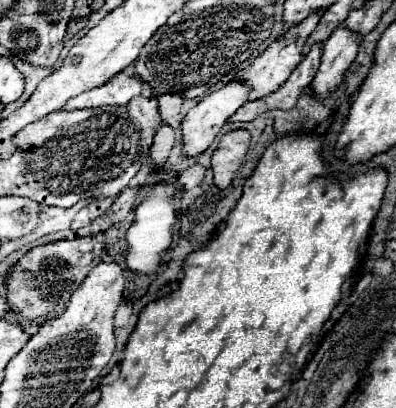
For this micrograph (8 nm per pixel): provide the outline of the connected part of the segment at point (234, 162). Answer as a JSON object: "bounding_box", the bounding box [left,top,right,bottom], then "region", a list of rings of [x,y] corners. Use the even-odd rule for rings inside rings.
{"bounding_box":[213,130,251,188],"region":[[[233,130],[221,138],[219,148],[213,152],[213,176],[219,188],[231,186],[249,150],[249,142],[251,142],[251,132],[247,130]]]}

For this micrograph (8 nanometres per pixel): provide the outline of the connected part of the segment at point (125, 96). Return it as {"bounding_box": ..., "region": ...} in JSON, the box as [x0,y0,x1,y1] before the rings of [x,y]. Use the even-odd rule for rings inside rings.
{"bounding_box":[65,72,143,110],"region":[[[125,72],[113,76],[109,84],[103,84],[101,88],[83,92],[81,96],[75,96],[69,100],[65,110],[81,110],[81,108],[97,108],[97,106],[125,106],[133,96],[141,94],[143,86],[141,80],[135,76],[127,76]]]}

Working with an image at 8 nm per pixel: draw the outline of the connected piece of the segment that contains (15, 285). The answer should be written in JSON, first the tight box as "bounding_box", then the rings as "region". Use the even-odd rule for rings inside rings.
{"bounding_box":[5,238,105,324],"region":[[[75,238],[75,240],[63,240],[53,242],[45,246],[37,246],[31,252],[27,252],[9,274],[9,280],[5,280],[7,286],[7,302],[13,308],[13,314],[17,318],[29,318],[31,322],[43,324],[51,320],[55,314],[63,310],[63,306],[69,302],[71,294],[77,290],[81,280],[85,280],[87,272],[101,262],[105,252],[105,244],[97,238]]]}

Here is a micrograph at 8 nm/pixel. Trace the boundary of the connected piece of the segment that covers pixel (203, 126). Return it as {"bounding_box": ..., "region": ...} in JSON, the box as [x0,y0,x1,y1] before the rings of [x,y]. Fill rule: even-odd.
{"bounding_box":[181,82,249,158],"region":[[[229,82],[225,84],[221,90],[209,94],[207,98],[203,98],[195,108],[191,108],[183,122],[181,122],[181,134],[183,134],[183,154],[193,158],[193,156],[199,156],[203,154],[215,140],[215,136],[219,134],[221,126],[227,122],[227,118],[231,118],[245,102],[247,102],[247,94],[249,94],[249,88],[245,88],[243,84],[237,84],[237,82]]]}

